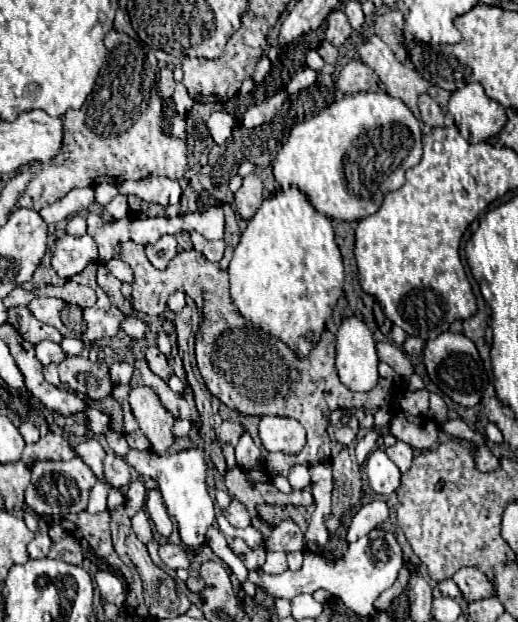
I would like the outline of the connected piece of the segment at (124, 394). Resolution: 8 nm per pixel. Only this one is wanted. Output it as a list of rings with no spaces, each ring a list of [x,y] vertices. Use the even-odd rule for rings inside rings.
[[[116,386],[114,392],[112,392],[112,396],[120,402],[120,406],[122,406],[122,410],[124,410],[124,418],[126,418],[126,416],[132,416],[132,414],[126,414],[126,412],[130,412],[128,394],[130,394],[130,386]]]

